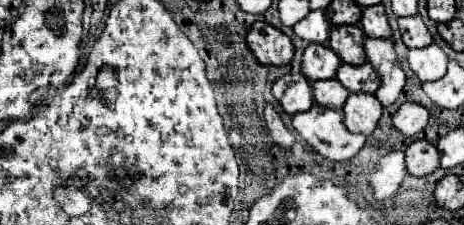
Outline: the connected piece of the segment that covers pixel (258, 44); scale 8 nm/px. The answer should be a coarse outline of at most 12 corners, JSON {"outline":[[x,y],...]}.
{"outline":[[262,21],[246,43],[260,65],[284,67],[294,55],[288,35]]}

